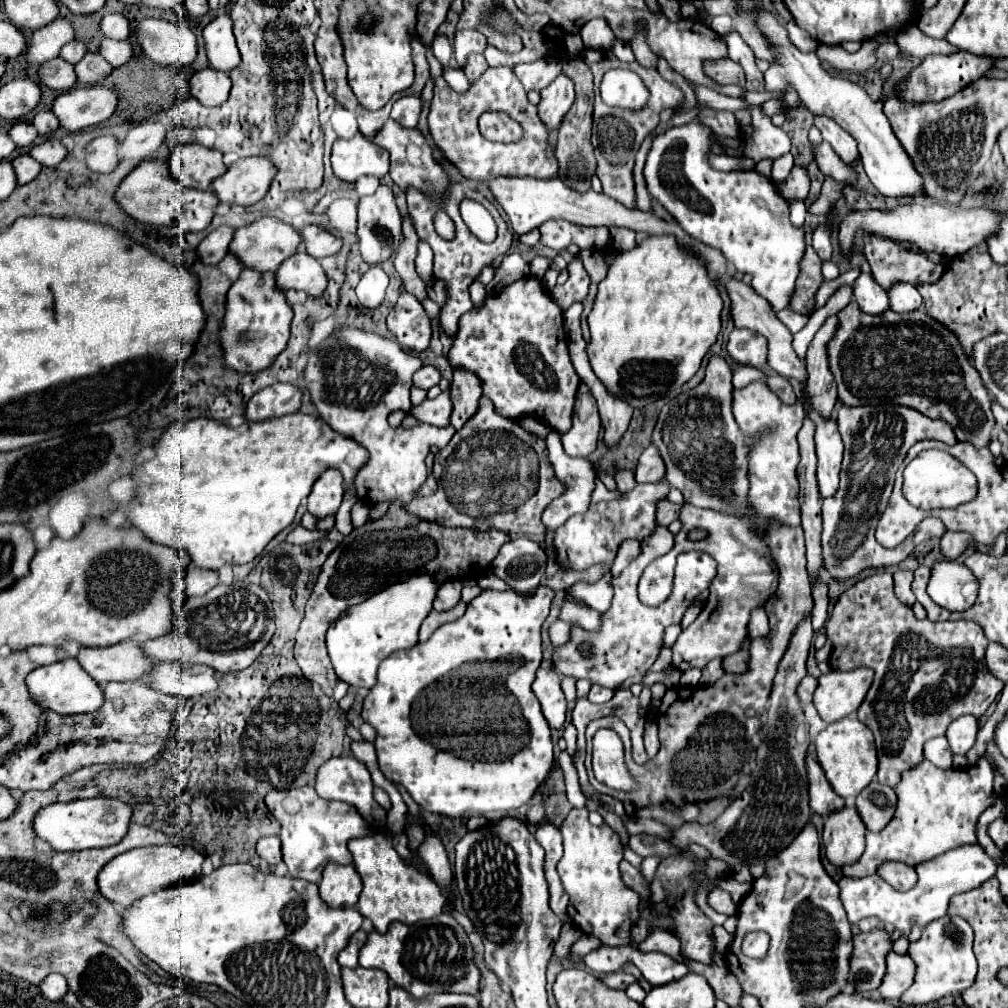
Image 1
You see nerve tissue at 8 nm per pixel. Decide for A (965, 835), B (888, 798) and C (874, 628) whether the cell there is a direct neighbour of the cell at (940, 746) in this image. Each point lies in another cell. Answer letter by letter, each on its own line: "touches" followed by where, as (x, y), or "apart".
A: touches (937, 765)
B: apart
C: touches (926, 741)

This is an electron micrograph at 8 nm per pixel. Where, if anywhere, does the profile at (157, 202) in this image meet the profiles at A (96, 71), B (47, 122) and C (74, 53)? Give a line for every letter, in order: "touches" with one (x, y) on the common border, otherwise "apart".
A: apart
B: apart
C: apart

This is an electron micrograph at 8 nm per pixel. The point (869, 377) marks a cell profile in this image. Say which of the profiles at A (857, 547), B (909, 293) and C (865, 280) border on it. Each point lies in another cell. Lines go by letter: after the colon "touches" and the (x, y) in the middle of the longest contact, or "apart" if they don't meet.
A: touches (909, 407)
B: touches (904, 312)
C: touches (868, 313)

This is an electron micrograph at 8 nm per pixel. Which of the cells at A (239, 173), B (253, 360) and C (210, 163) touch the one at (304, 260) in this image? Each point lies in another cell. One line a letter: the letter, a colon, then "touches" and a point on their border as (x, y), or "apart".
A: apart
B: touches (277, 283)
C: apart

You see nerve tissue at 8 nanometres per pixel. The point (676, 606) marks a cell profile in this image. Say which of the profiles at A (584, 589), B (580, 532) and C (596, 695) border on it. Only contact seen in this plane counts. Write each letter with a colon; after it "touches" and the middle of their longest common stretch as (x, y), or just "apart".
A: touches (612, 595)
B: touches (650, 535)
C: touches (604, 686)

